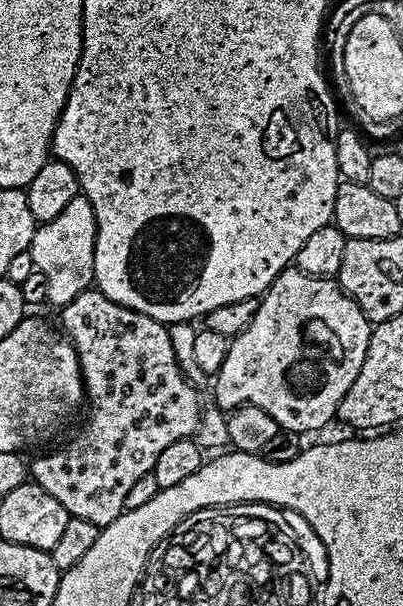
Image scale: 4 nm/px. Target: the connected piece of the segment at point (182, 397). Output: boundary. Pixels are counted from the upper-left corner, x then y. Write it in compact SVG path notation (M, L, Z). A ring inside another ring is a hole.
M87 290L80 293L76 298L72 298L72 302L61 305L60 312L62 312L63 324L61 324L61 327L64 329L70 343L74 345L74 349L78 352L78 361L82 364L84 400L88 408L90 404L90 413L87 414L86 421L83 422L82 429L79 430L78 437L75 440L68 441L63 448L58 448L55 452L48 453L47 456L36 457L29 465L28 472L32 477L33 483L40 485L44 490L48 490L48 494L52 494L52 498L56 498L56 502L60 502L60 506L64 506L64 510L68 510L71 516L84 518L93 524L105 526L111 524L126 508L128 490L132 490L132 485L140 478L153 473L156 466L156 458L160 458L160 454L165 447L172 446L172 442L191 439L197 433L200 415L200 403L198 404L199 389L191 384L180 370L178 359L176 358L176 350L172 350L172 338L170 337L169 327L160 323L156 318L148 318L148 314L140 314L136 310L120 306L116 302L112 302L112 298L108 298L97 290Z

